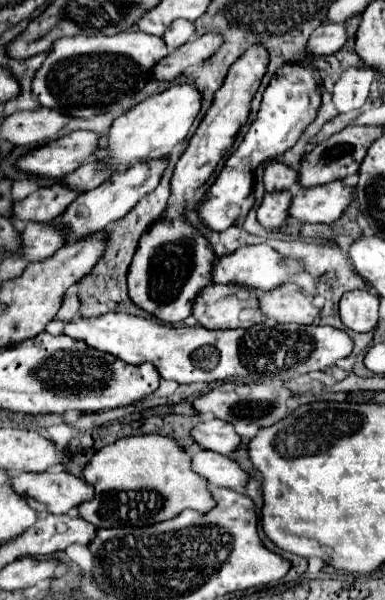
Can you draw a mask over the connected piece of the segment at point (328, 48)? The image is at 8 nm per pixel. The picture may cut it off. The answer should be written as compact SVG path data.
M329 23L329 25L321 25L321 27L317 27L317 31L313 31L305 49L307 49L309 57L325 57L325 55L337 53L345 45L345 41L347 41L345 25Z

